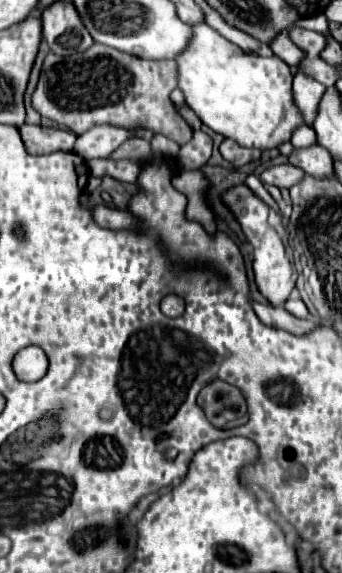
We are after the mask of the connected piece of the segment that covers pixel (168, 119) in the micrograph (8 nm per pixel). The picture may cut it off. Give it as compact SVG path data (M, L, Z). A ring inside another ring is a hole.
M94 44L86 52L64 58L50 52L44 58L38 86L32 94L32 106L42 118L52 120L78 136L94 124L120 124L164 134L182 146L192 140L192 128L180 118L170 102L170 92L174 88L174 60L144 60L104 44Z

